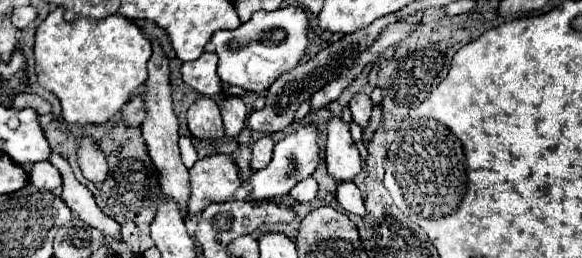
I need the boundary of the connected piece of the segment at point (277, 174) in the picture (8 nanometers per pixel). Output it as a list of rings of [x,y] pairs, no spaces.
[[[302,126],[302,128],[294,130],[292,134],[288,134],[284,140],[280,140],[274,146],[274,158],[272,158],[272,162],[266,168],[262,168],[258,172],[252,172],[246,178],[246,184],[250,186],[248,200],[264,202],[264,200],[274,200],[274,198],[286,196],[292,186],[296,186],[300,180],[308,178],[314,172],[314,168],[320,162],[318,152],[320,150],[318,150],[318,144],[316,144],[316,128]]]

